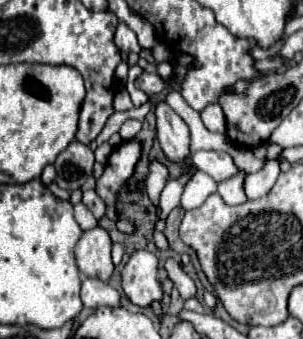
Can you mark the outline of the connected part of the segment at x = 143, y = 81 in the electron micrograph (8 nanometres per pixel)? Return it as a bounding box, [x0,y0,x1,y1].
[135,72,167,96]

